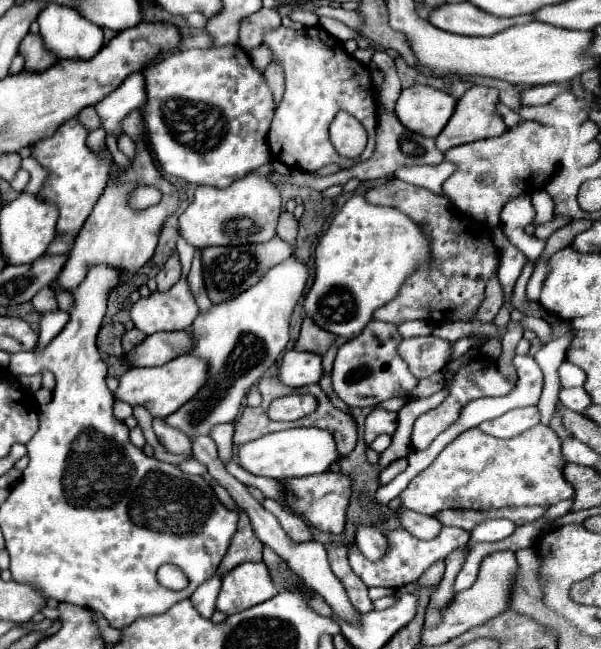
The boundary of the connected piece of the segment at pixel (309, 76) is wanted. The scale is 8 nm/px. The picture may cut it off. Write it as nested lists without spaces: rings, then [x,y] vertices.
[[[280,26],[276,30],[268,30],[262,44],[272,50],[272,60],[282,66],[286,78],[286,92],[276,108],[268,132],[268,146],[272,158],[300,172],[316,172],[328,164],[350,168],[354,160],[332,156],[336,154],[336,150],[328,138],[328,126],[334,120],[336,112],[346,110],[354,118],[358,118],[368,132],[368,146],[360,154],[360,160],[368,160],[374,152],[378,122],[378,92],[372,82],[370,68],[358,62],[352,54],[348,54],[342,42],[330,36],[322,26],[302,30]]]

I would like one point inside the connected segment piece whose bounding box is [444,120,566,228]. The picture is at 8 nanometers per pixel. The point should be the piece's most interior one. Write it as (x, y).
(490, 172)

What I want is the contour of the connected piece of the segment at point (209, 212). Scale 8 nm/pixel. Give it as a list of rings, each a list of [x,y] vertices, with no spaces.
[[[248,174],[246,178],[236,180],[236,184],[230,184],[228,188],[212,188],[212,186],[200,186],[194,194],[192,204],[180,214],[180,234],[182,238],[192,244],[194,248],[206,248],[206,246],[238,246],[238,244],[262,244],[276,236],[276,224],[280,216],[280,192],[278,188],[264,176]]]

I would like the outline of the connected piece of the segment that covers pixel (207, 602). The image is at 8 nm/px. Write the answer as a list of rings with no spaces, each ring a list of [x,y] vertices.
[[[216,572],[210,580],[206,580],[204,584],[200,584],[194,594],[190,596],[190,602],[192,606],[204,616],[204,618],[210,618],[212,612],[216,610],[216,596],[218,596],[218,590],[222,586],[222,578],[220,574]]]

